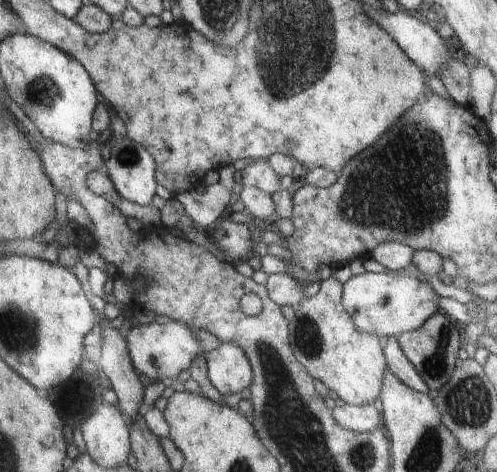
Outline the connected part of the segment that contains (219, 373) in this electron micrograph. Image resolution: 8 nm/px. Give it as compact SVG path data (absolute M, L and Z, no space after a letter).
M223 342L207 358L209 378L222 394L238 394L254 381L249 357L237 344Z

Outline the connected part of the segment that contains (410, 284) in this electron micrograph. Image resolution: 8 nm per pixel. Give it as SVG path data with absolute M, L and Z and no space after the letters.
M365 271L363 274L352 275L343 284L344 302L346 310L350 310L350 318L356 324L356 328L367 335L386 340L394 337L398 340L402 333L409 333L418 330L436 312L436 294L434 290L426 284L426 280L420 282L416 280L416 274L387 271L382 273L371 273Z

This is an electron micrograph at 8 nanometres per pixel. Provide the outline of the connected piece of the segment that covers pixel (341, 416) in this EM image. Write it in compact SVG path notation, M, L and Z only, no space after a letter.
M342 404L334 408L334 418L346 426L346 430L366 432L374 430L381 425L379 412L374 405L350 405Z

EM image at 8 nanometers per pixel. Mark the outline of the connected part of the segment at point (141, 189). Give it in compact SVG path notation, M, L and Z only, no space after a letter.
M128 136L119 137L112 146L105 170L124 199L150 206L158 194L158 169L154 156Z

